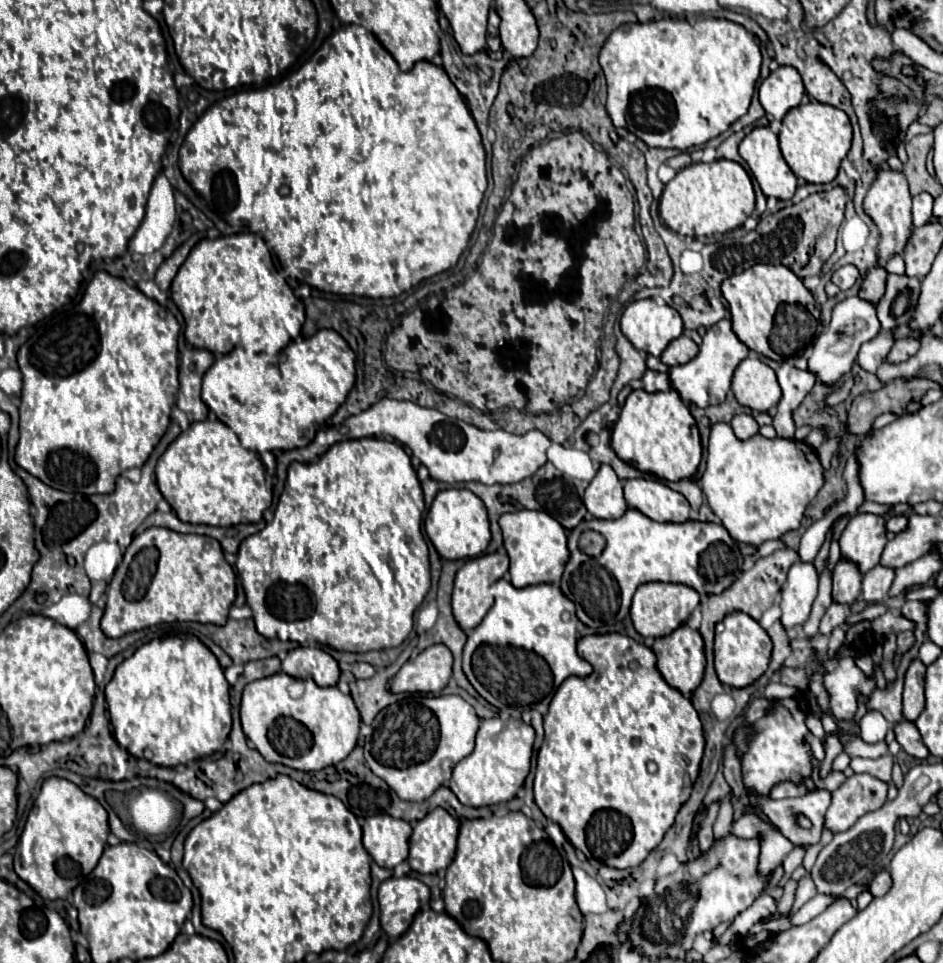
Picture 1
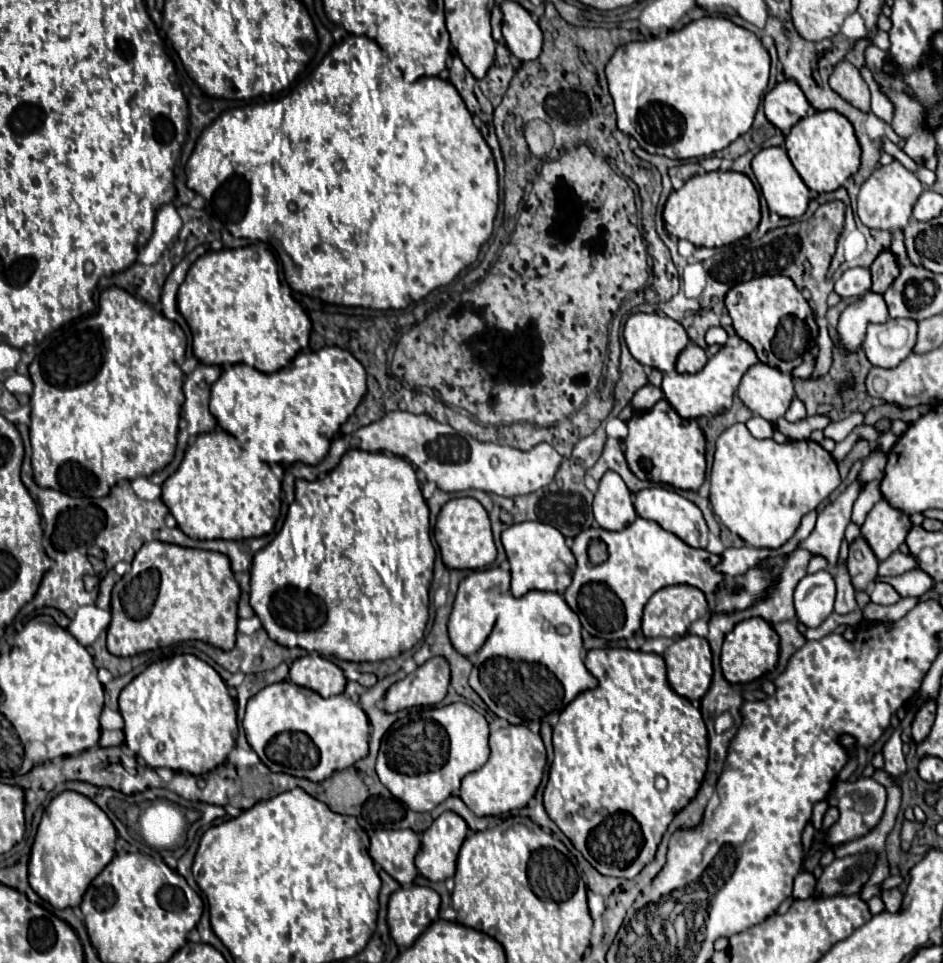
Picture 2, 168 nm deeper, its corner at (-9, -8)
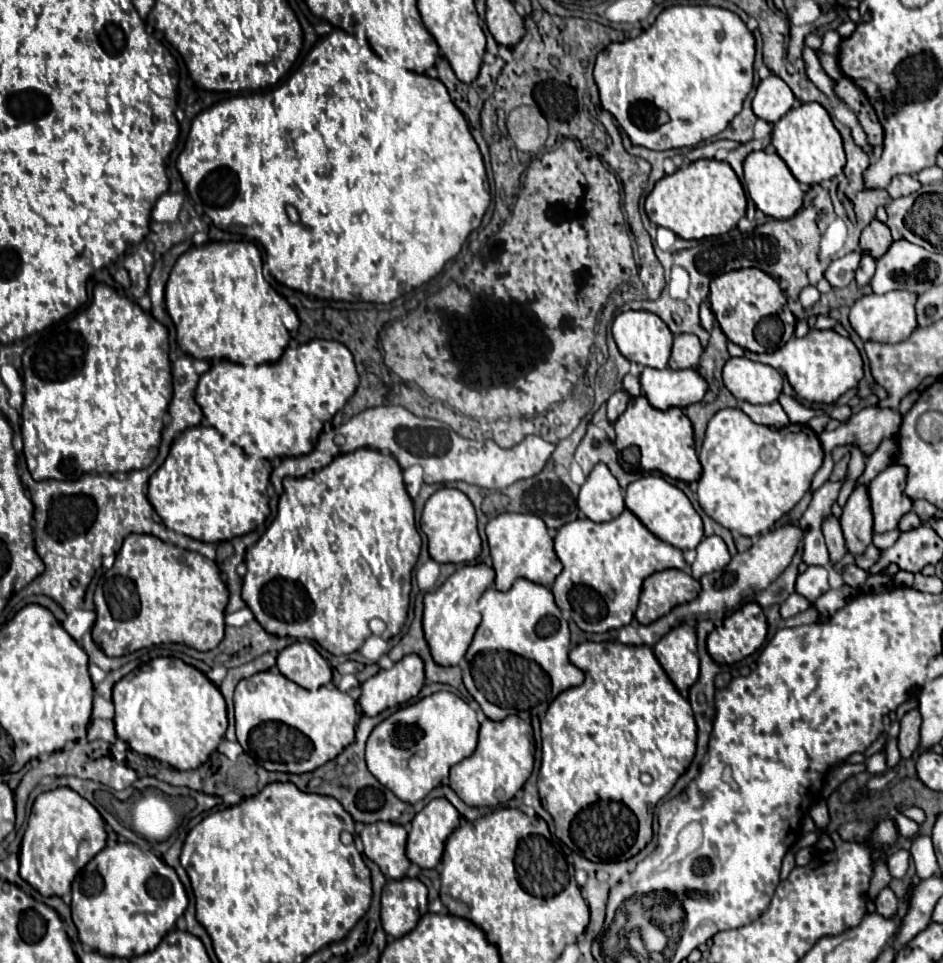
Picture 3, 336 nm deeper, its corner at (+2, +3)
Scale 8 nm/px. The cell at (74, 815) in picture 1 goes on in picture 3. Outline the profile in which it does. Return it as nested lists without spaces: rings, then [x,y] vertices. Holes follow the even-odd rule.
[[[68,787],[38,795],[20,847],[20,877],[44,897],[66,897],[76,873],[106,845],[104,819],[84,797]]]

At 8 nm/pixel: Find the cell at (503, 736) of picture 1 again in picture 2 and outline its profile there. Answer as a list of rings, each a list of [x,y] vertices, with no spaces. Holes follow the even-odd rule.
[[[507,726],[491,732],[489,738],[491,756],[487,764],[471,774],[467,774],[461,782],[459,798],[477,814],[477,816],[497,816],[509,810],[523,808],[535,794],[541,784],[545,770],[545,746],[539,734],[533,734],[527,726]]]

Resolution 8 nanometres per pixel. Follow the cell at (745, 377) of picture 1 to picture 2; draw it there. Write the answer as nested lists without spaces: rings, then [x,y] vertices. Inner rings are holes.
[[[759,362],[759,364],[751,366],[745,372],[745,376],[743,376],[741,384],[739,384],[737,394],[739,394],[739,398],[743,400],[743,404],[751,412],[759,414],[761,418],[765,418],[769,422],[775,422],[777,418],[781,418],[787,412],[787,408],[789,408],[789,404],[793,400],[795,390],[793,390],[793,380],[791,380],[789,374],[781,374],[777,368],[771,368],[771,366]]]

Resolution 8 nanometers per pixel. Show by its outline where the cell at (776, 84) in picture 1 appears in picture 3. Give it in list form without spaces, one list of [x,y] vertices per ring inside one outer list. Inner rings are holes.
[[[770,75],[760,81],[756,87],[756,95],[752,101],[756,117],[764,119],[766,123],[776,123],[786,115],[786,111],[794,105],[794,93],[790,87],[776,75]]]

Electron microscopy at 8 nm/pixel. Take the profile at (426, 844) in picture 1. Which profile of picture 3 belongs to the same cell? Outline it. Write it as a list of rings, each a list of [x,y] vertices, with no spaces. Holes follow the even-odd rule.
[[[432,799],[412,819],[406,845],[408,859],[422,869],[434,869],[442,859],[448,835],[458,827],[458,823],[460,813],[456,813],[448,799]]]

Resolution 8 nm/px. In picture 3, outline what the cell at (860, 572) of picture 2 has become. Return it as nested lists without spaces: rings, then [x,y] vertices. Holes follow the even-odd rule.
[[[858,485],[852,495],[848,497],[848,503],[844,505],[844,513],[840,517],[846,547],[850,553],[860,555],[864,549],[872,543],[872,507],[870,507],[868,487]]]

